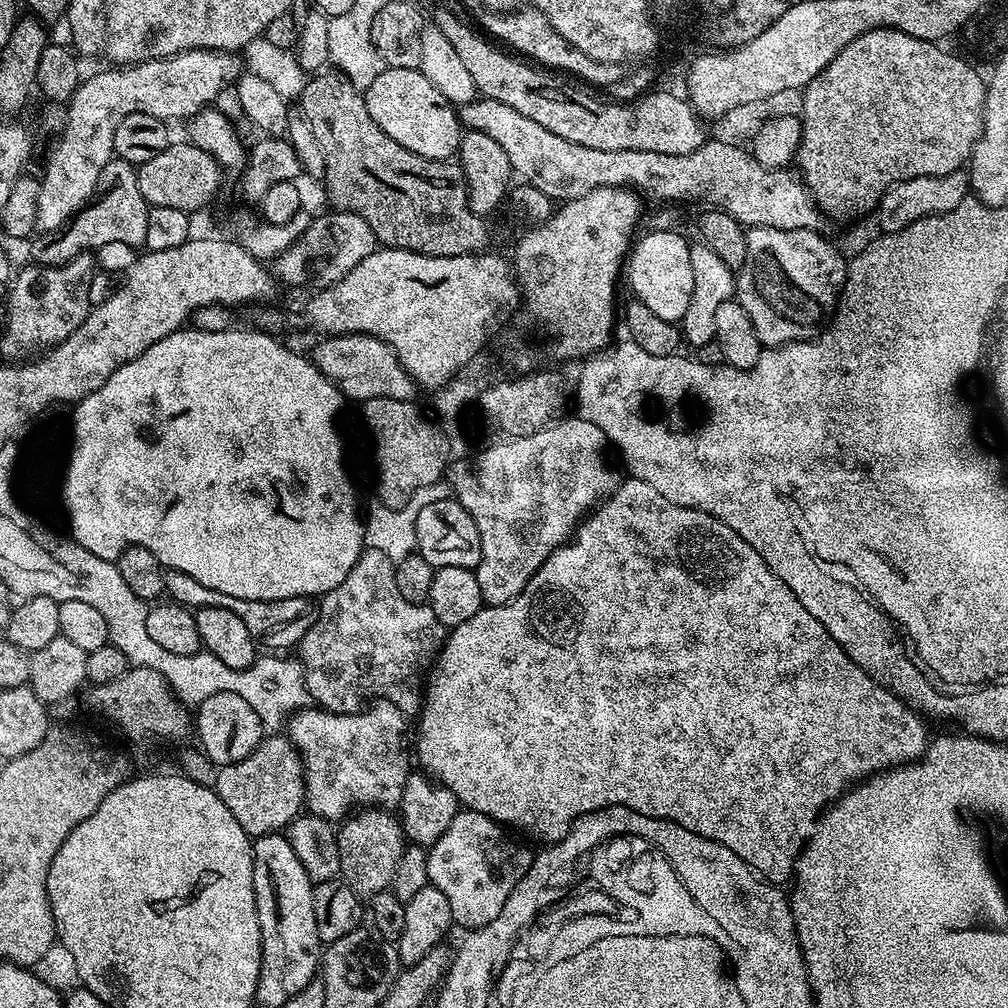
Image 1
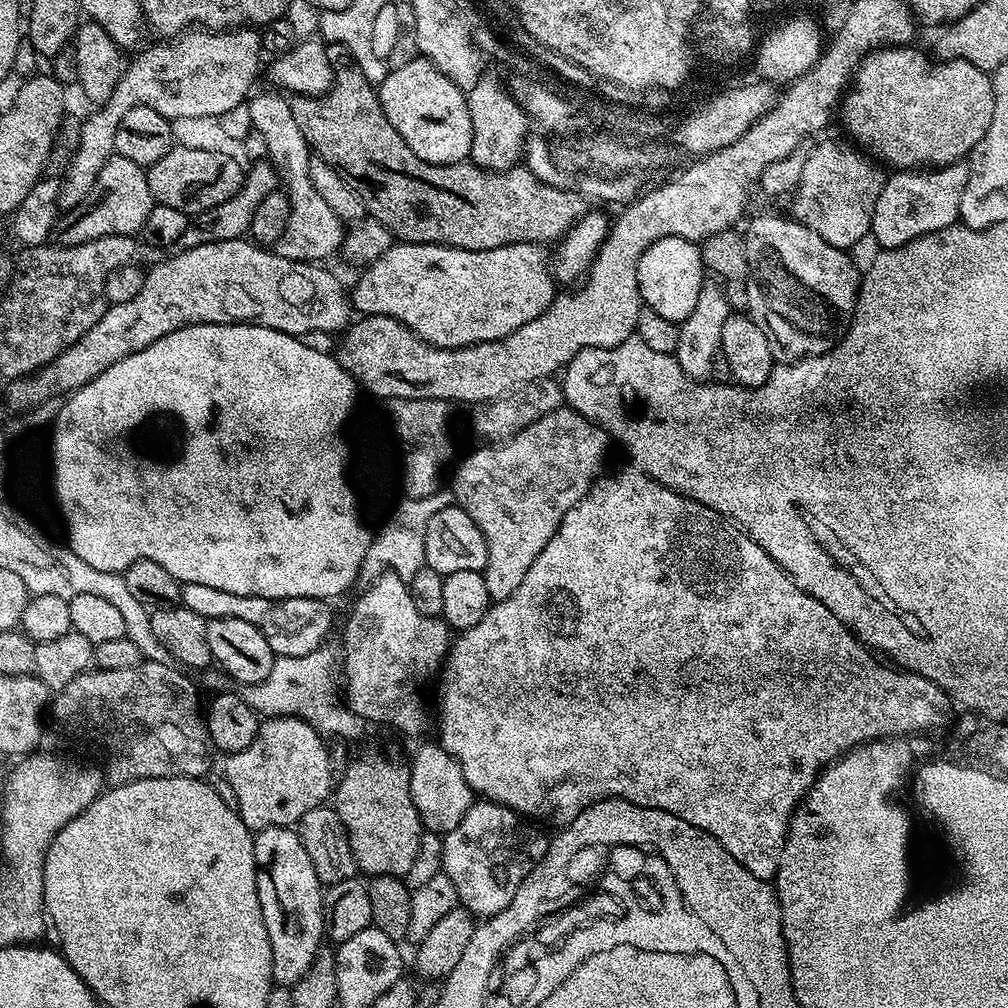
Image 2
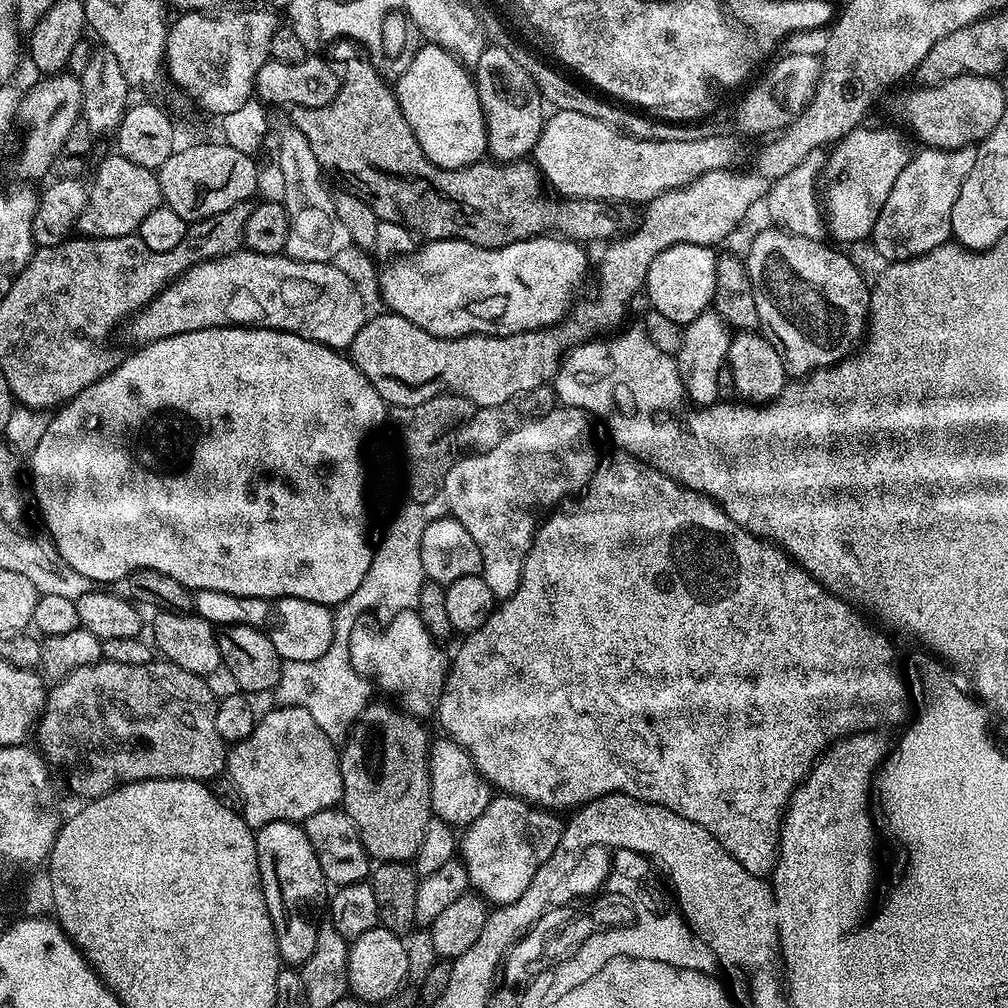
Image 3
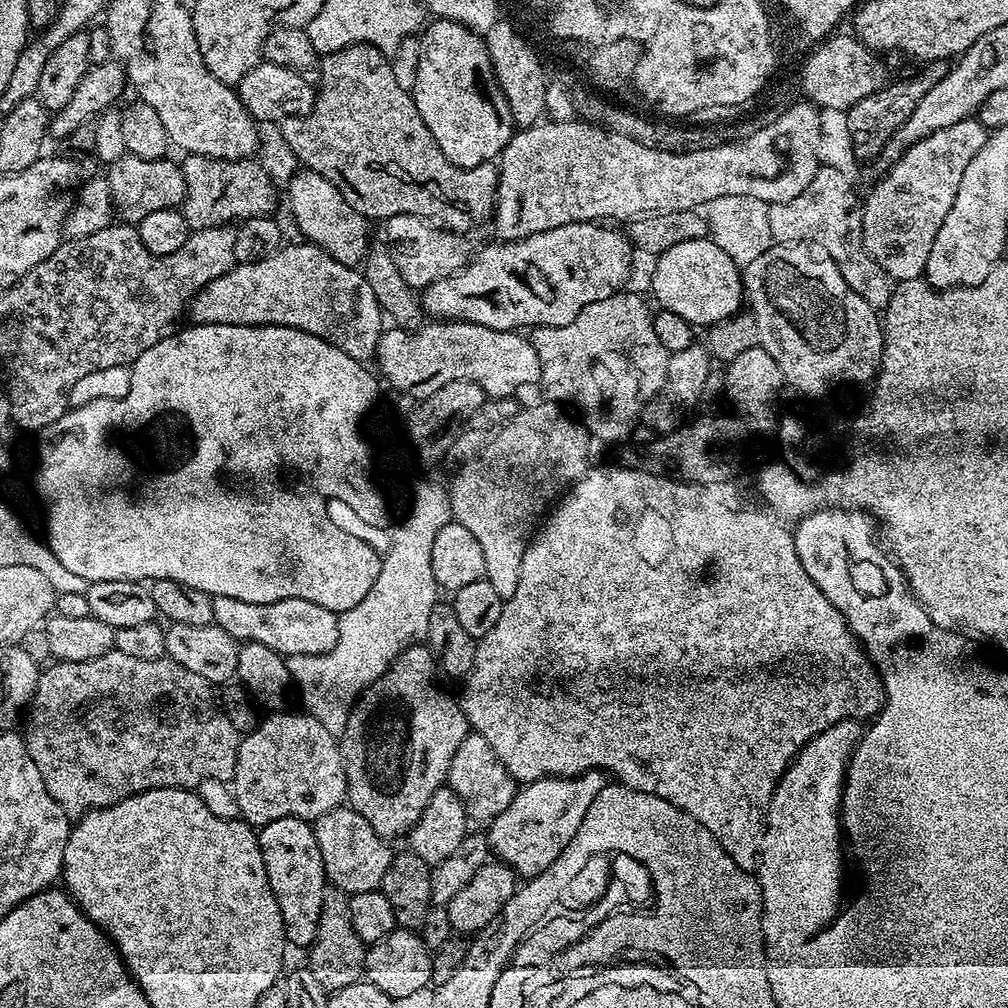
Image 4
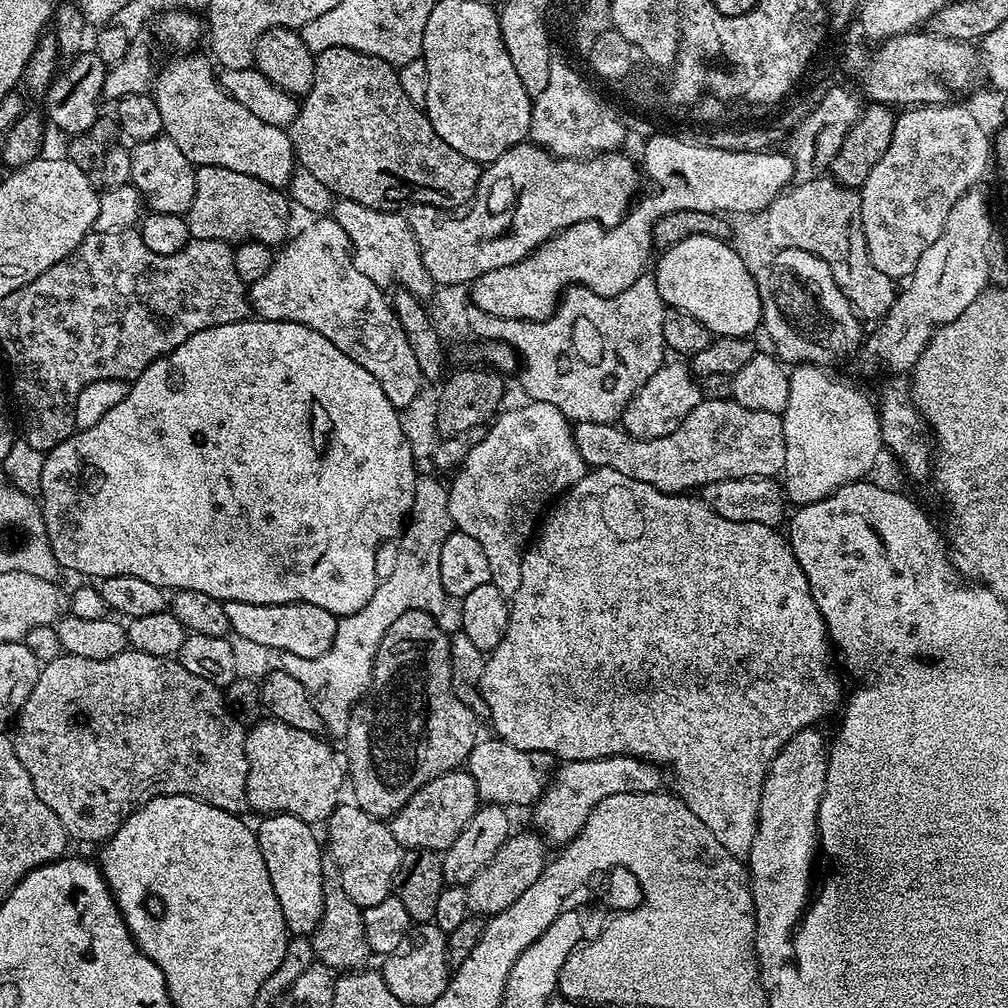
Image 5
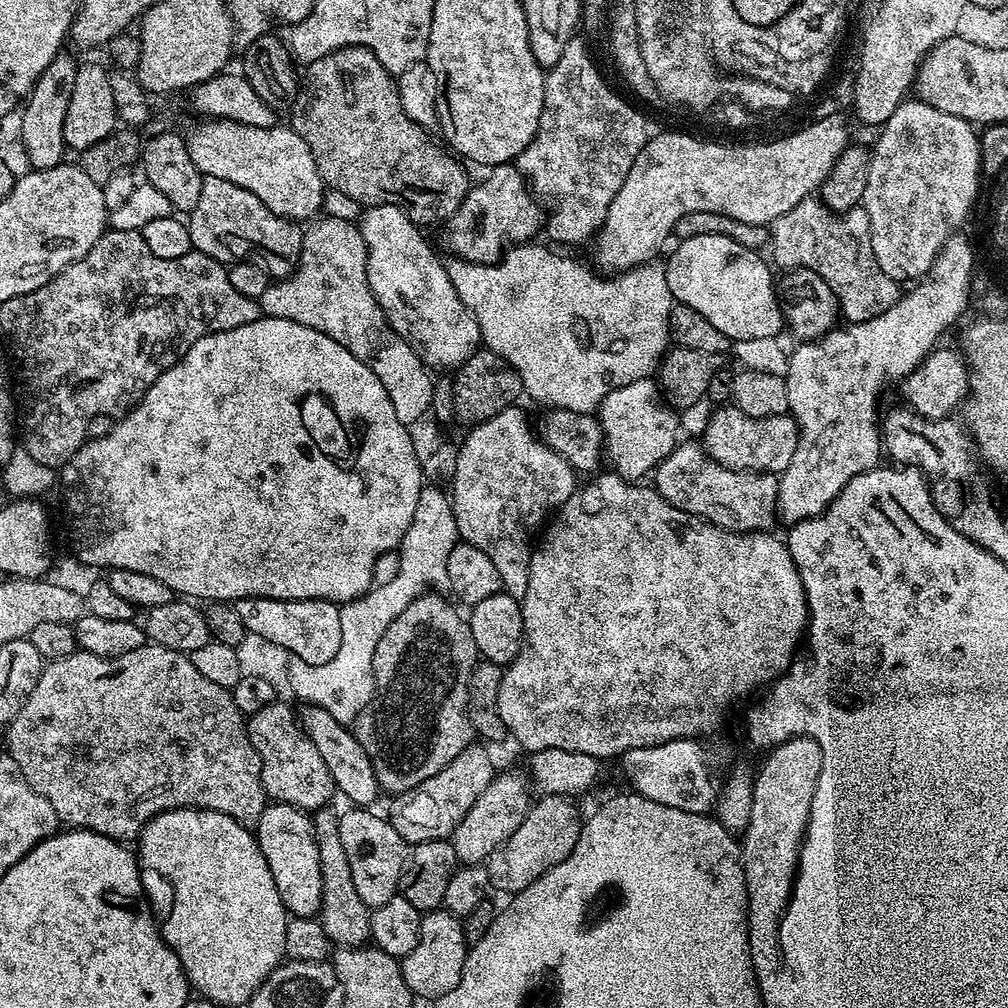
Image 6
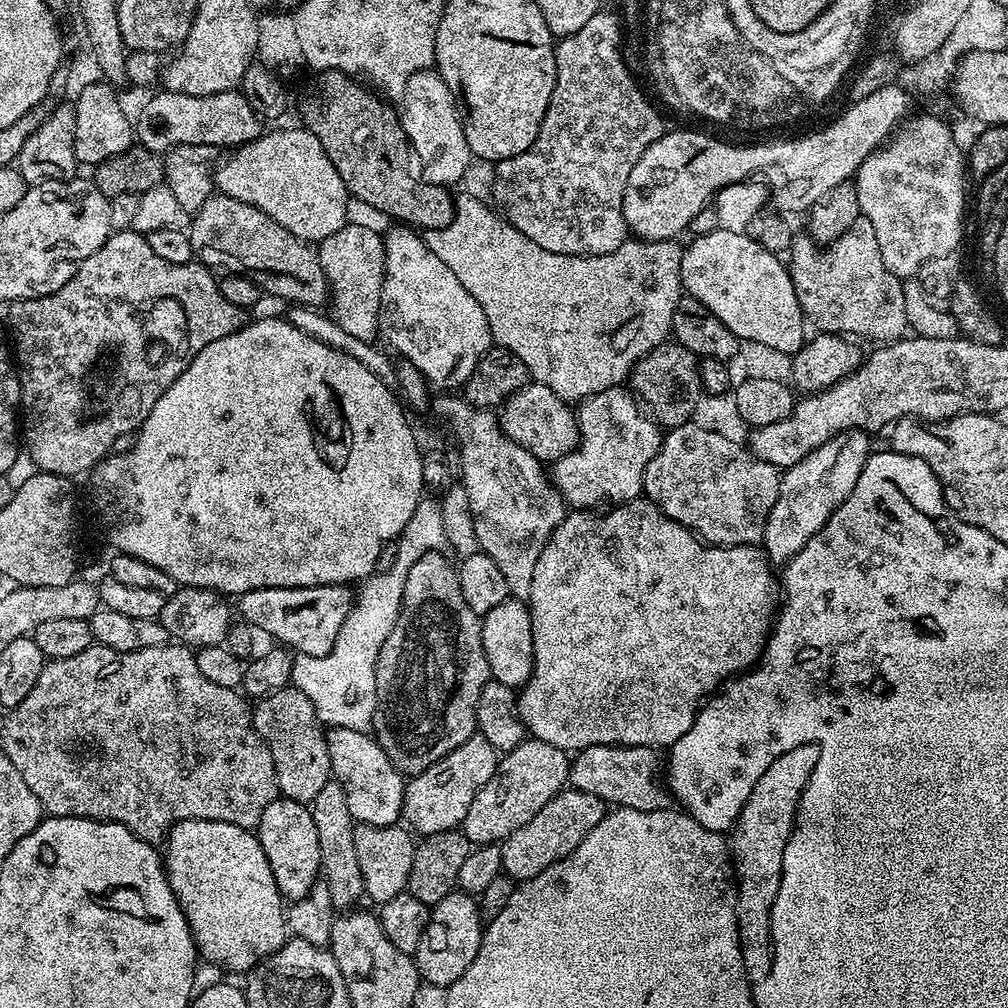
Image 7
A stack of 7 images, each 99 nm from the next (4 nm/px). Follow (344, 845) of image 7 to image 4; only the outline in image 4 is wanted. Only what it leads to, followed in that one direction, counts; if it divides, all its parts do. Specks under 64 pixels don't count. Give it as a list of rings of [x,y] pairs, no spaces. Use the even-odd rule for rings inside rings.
[[[325,887],[322,894],[322,914],[318,918],[318,934],[311,948],[307,949],[306,966],[314,974],[318,986],[331,994],[351,984],[361,983],[364,976],[364,954],[366,946],[358,934],[354,934],[354,925],[350,922],[348,893],[341,888]]]

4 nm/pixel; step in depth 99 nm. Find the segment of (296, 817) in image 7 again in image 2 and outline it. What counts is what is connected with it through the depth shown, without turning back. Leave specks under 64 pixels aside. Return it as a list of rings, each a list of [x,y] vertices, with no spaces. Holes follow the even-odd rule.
[[[291,827],[261,828],[255,833],[254,843],[256,846],[258,902],[262,906],[266,934],[270,934],[272,979],[277,985],[291,986],[302,978],[302,974],[306,974],[306,970],[310,970],[314,958],[322,951],[320,943],[325,943],[324,888],[314,870],[314,862],[310,862],[310,854],[306,854],[306,846],[302,846],[299,834]]]

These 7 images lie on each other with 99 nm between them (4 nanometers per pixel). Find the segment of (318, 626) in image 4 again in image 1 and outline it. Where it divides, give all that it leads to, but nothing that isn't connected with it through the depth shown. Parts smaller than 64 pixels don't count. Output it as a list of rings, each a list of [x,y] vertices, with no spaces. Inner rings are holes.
[[[167,569],[164,573],[164,590],[169,601],[182,604],[193,610],[206,606],[218,606],[222,610],[230,610],[246,622],[246,630],[252,637],[268,650],[288,650],[288,647],[299,645],[300,639],[307,634],[310,626],[314,626],[318,608],[309,597],[295,596],[281,600],[247,600],[246,598],[230,598],[230,594],[218,594],[218,590],[210,590],[202,586],[202,582],[194,582],[190,574],[182,574],[182,570]]]

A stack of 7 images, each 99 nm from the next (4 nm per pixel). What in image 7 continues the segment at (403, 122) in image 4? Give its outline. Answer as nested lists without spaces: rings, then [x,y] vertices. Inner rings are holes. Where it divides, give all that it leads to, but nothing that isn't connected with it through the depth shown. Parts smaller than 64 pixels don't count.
[[[318,72],[315,73],[314,79],[316,81],[305,90],[304,97],[300,100],[300,116],[304,119],[301,121],[303,127],[307,128],[310,134],[314,134],[318,142],[322,142],[322,150],[326,150],[330,162],[334,162],[334,170],[338,170],[338,174],[342,176],[342,182],[347,186],[349,193],[384,211],[401,225],[419,226],[424,230],[431,229],[433,225],[443,225],[446,220],[446,208],[444,212],[444,200],[436,193],[439,192],[437,185],[425,184],[415,175],[412,177],[400,161],[400,155],[406,152],[406,141],[397,109],[393,105],[391,108],[388,105],[391,103],[383,95],[377,94],[371,87],[365,86],[347,72]]]

